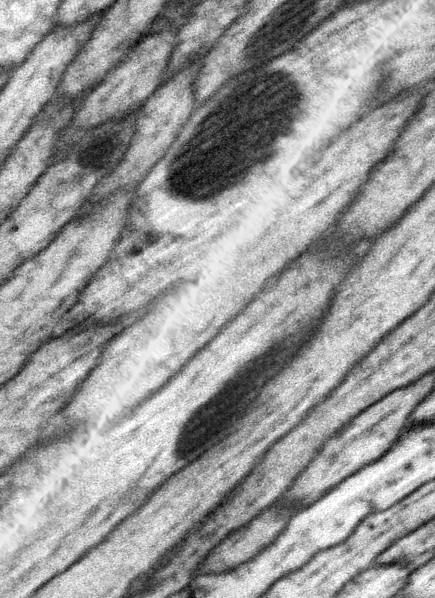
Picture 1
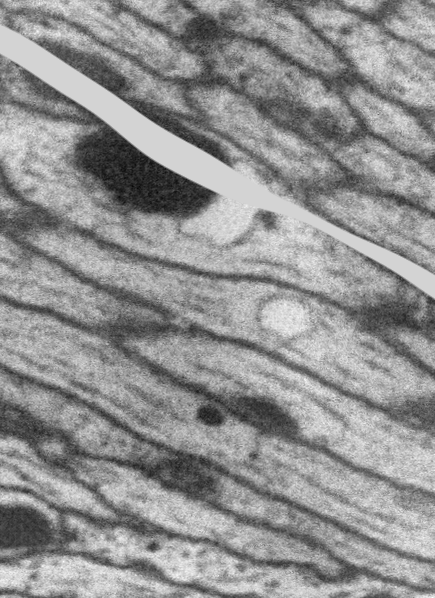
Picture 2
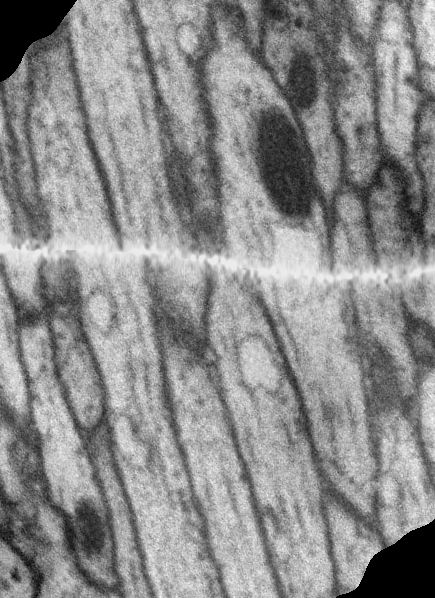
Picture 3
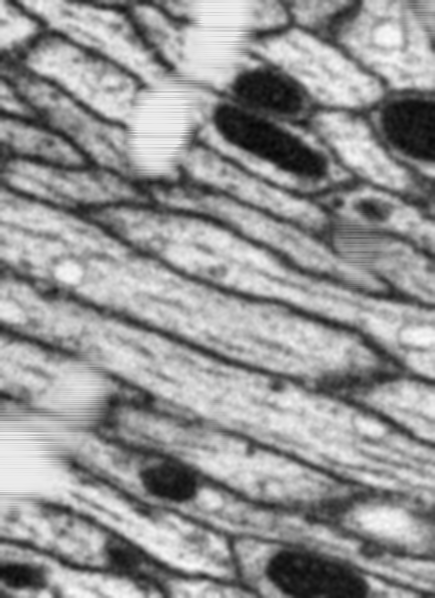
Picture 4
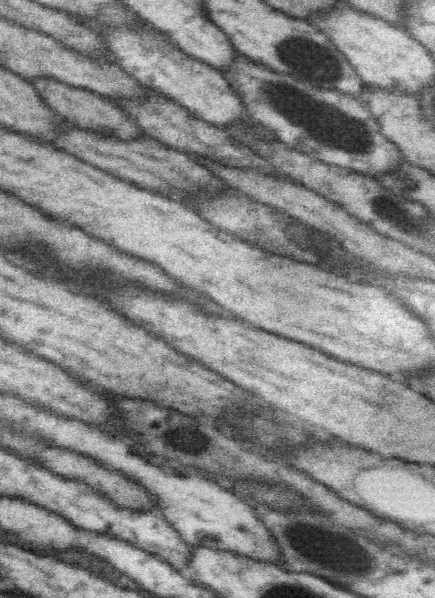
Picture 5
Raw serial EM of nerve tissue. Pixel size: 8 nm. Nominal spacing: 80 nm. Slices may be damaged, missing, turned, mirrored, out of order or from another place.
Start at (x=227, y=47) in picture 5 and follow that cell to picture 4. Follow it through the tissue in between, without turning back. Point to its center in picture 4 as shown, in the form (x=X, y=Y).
(x=106, y=31)

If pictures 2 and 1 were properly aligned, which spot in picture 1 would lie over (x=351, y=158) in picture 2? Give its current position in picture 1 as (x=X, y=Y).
(x=50, y=218)

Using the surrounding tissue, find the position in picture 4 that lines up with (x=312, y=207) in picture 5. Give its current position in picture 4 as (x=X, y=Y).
(x=284, y=241)

